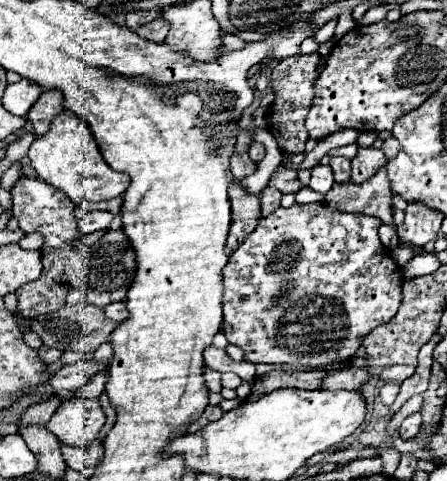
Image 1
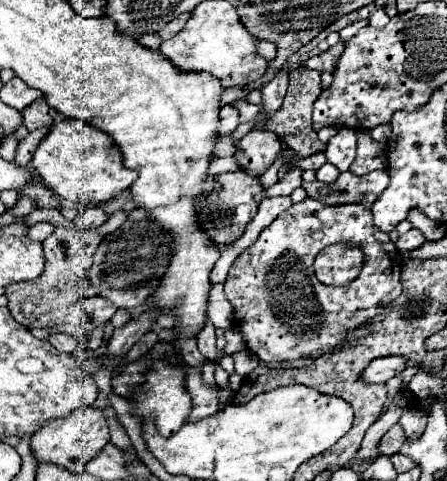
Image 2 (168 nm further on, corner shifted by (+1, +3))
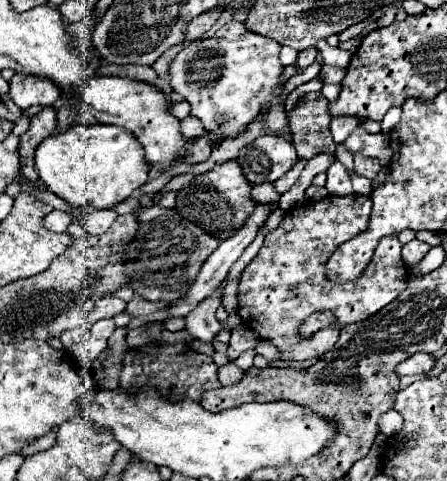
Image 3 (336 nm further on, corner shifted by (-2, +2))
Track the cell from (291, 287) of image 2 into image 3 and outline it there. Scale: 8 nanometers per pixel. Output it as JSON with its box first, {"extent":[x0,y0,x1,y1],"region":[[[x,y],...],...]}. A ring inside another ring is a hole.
{"extent":[238,196,408,360],"region":[[[326,196],[318,202],[304,202],[284,216],[280,226],[268,234],[258,256],[246,266],[240,276],[238,292],[238,316],[260,338],[280,348],[282,360],[312,360],[326,354],[340,336],[346,324],[366,320],[390,304],[404,288],[408,280],[408,268],[402,260],[402,244],[398,236],[384,236],[374,250],[364,274],[352,282],[334,284],[326,278],[326,262],[334,250],[346,240],[356,238],[368,228],[372,212],[370,196]],[[332,310],[334,324],[322,328],[312,338],[302,338],[298,326],[312,312]]]}

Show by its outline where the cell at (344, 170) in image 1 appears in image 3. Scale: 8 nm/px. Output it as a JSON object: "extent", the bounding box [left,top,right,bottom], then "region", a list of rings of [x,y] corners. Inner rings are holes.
{"extent":[344,126,392,165],"region":[[[358,126],[353,133],[344,142],[346,148],[350,148],[350,152],[362,152],[366,156],[378,158],[381,165],[388,165],[392,158],[392,149],[389,145],[389,134],[382,132],[371,134],[361,126]]]}

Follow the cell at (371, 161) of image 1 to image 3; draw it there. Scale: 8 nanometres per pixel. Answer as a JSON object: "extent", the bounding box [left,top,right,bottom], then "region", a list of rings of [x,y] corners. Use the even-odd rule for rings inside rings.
{"extent":[354,154,380,178],"region":[[[356,154],[354,156],[354,172],[364,178],[376,178],[376,174],[380,172],[380,162],[376,158]]]}

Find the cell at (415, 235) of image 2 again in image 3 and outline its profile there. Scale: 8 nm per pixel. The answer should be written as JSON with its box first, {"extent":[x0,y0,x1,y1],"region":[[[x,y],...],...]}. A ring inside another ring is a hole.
{"extent":[402,240,430,266],"region":[[[412,240],[412,242],[408,242],[408,244],[404,244],[404,250],[402,250],[402,258],[404,258],[404,262],[406,262],[406,266],[414,266],[414,264],[418,264],[424,256],[426,256],[426,252],[430,250],[430,246],[426,244],[426,242],[420,242],[420,240]]]}

